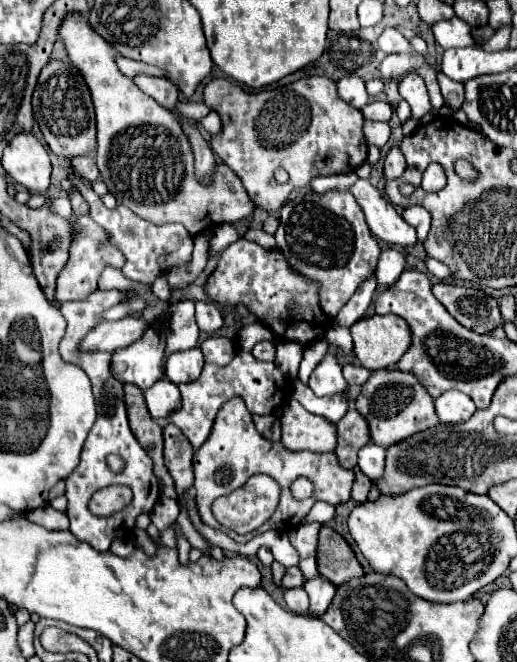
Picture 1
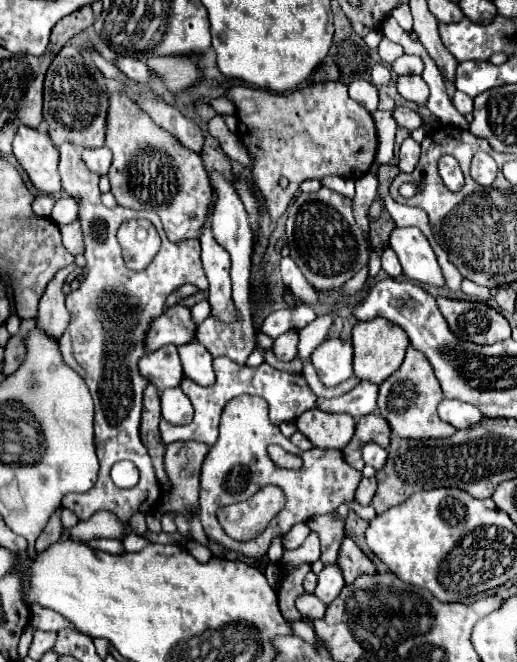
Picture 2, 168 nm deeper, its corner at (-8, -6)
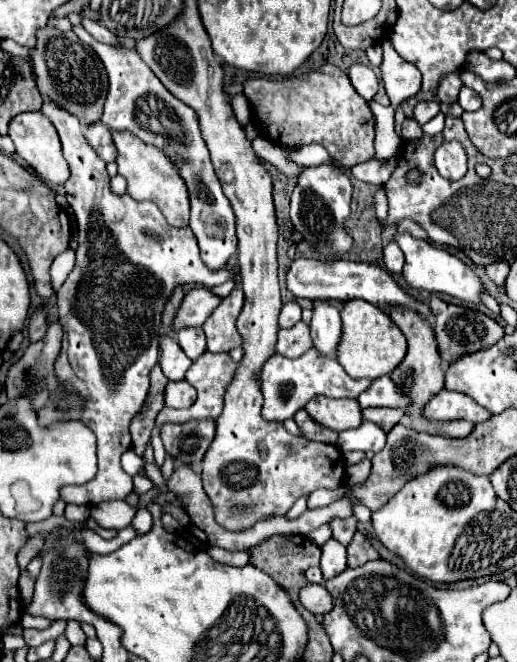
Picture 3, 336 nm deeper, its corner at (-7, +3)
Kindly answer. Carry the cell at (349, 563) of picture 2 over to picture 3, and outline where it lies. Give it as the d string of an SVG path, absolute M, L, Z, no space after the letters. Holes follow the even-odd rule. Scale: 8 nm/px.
M359 531L355 533L351 545L347 547L347 553L349 553L349 561L347 561L349 567L359 567L359 565L363 565L363 563L367 563L371 559L379 559L379 553L365 539L365 535L361 535Z

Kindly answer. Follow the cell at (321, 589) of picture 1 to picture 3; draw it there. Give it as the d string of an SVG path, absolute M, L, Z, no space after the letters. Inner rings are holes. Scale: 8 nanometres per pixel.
M329 539L321 549L323 549L321 571L323 571L323 577L325 579L331 579L331 577L339 575L347 567L347 551L335 539Z

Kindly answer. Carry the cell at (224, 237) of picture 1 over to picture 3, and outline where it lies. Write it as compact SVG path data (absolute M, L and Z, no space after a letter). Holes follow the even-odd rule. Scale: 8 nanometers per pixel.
M73 25L73 31L81 41L93 47L93 51L101 57L107 75L109 75L109 93L105 101L105 113L101 121L111 131L131 131L135 137L143 139L153 147L161 147L161 151L171 157L181 179L185 181L189 203L191 203L191 223L201 257L211 269L221 269L229 257L237 253L237 237L235 237L235 215L231 203L221 191L219 179L213 171L207 145L201 137L197 115L191 107L173 97L163 83L155 77L155 73L141 61L137 51L127 47L113 47L93 39L81 25Z

